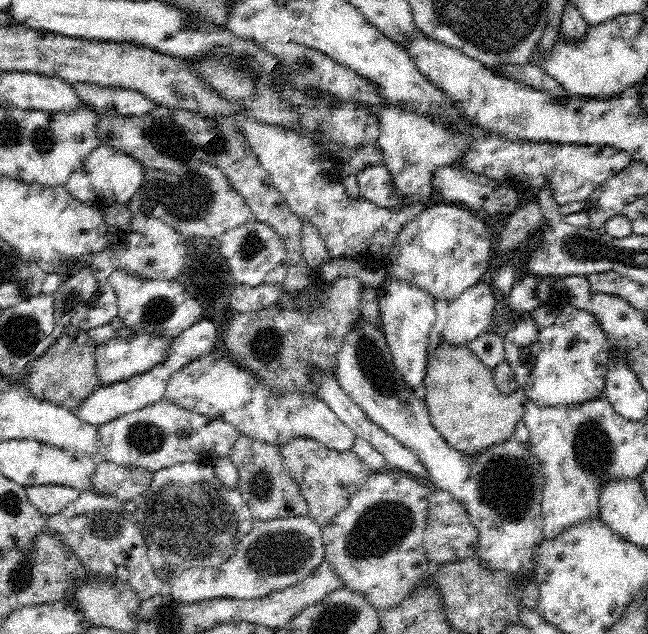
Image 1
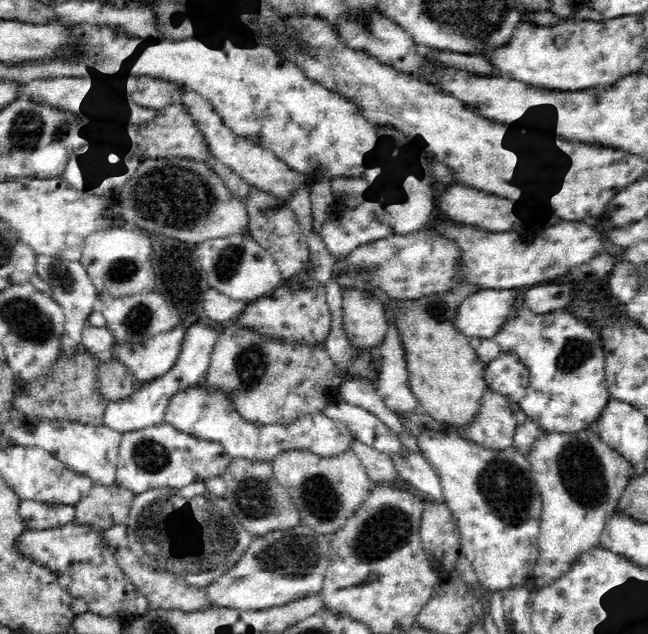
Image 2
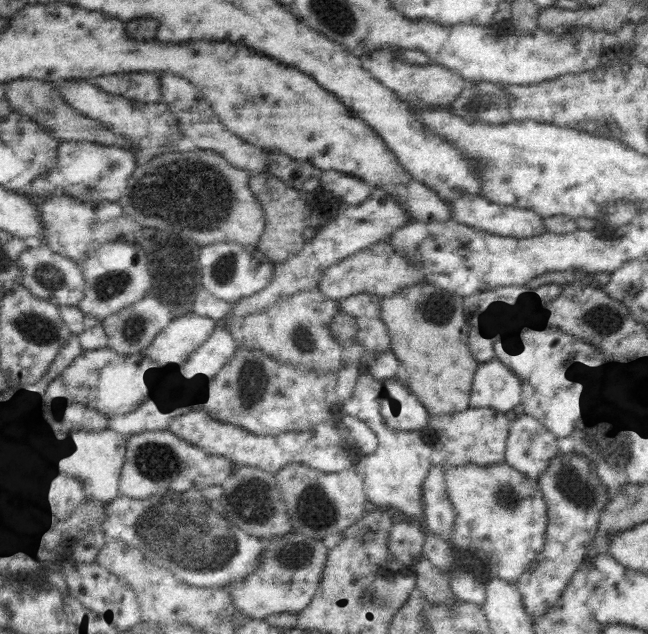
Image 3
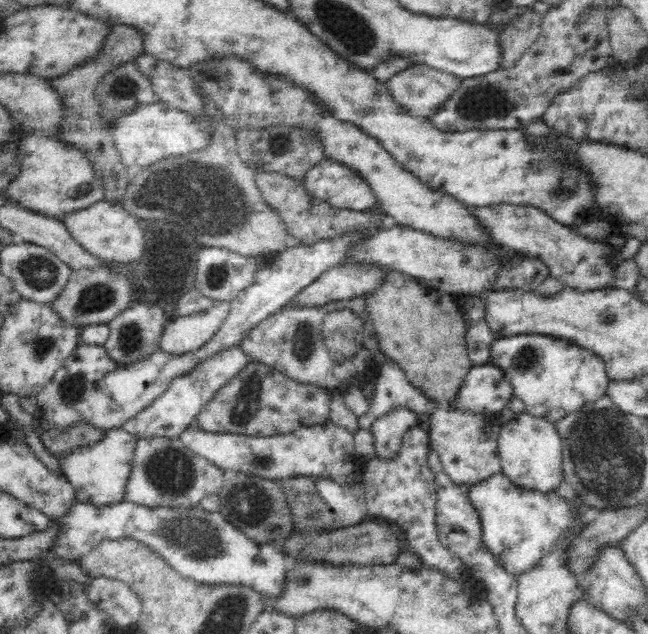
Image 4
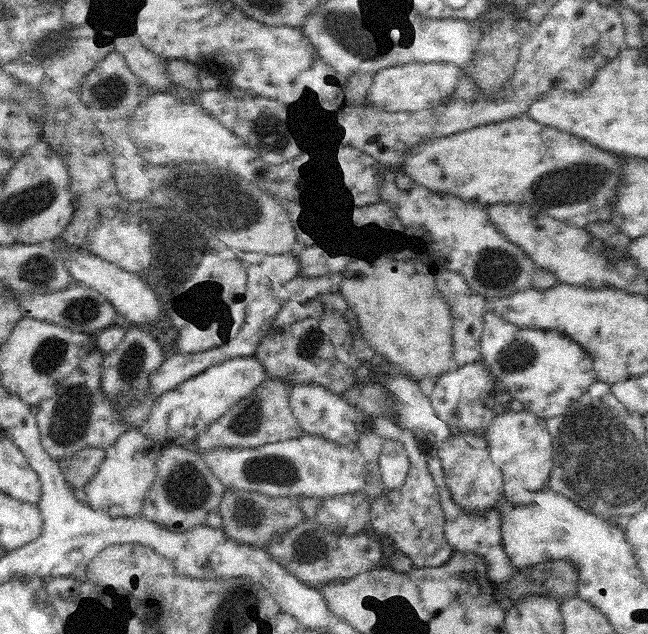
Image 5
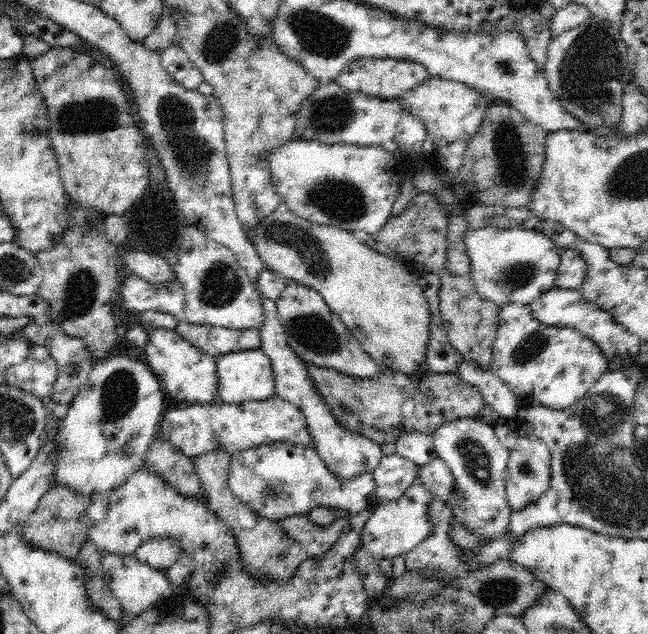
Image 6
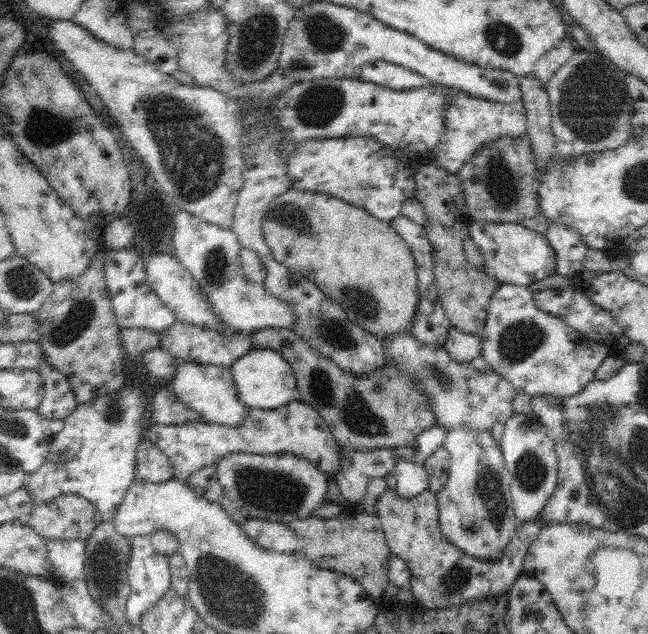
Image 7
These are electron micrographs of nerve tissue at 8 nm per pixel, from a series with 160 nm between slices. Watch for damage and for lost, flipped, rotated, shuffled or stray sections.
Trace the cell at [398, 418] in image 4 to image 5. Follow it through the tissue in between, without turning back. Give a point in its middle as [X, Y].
[394, 464]

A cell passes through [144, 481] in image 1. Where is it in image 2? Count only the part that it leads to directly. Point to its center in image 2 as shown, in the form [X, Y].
[103, 509]

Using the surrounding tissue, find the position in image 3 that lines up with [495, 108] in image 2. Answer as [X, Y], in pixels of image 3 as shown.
[492, 110]

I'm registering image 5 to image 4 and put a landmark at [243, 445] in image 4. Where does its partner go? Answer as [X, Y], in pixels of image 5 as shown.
[249, 451]

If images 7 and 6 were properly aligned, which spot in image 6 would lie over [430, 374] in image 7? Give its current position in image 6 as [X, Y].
[429, 389]

